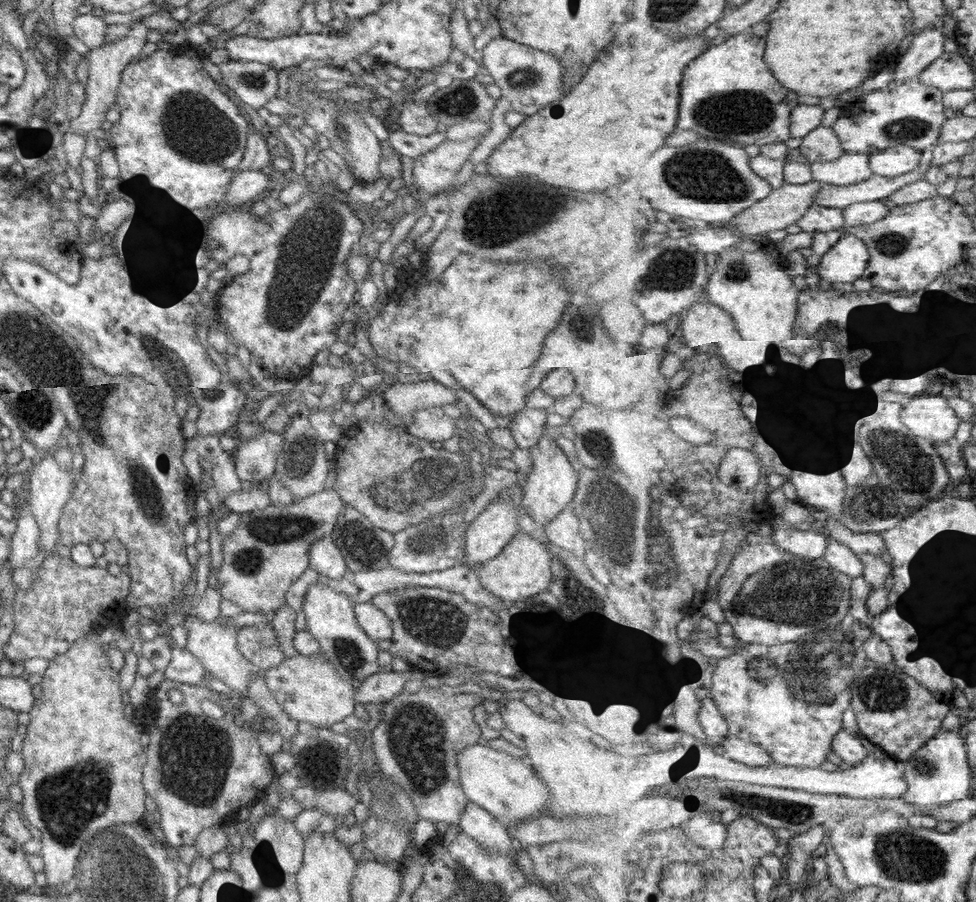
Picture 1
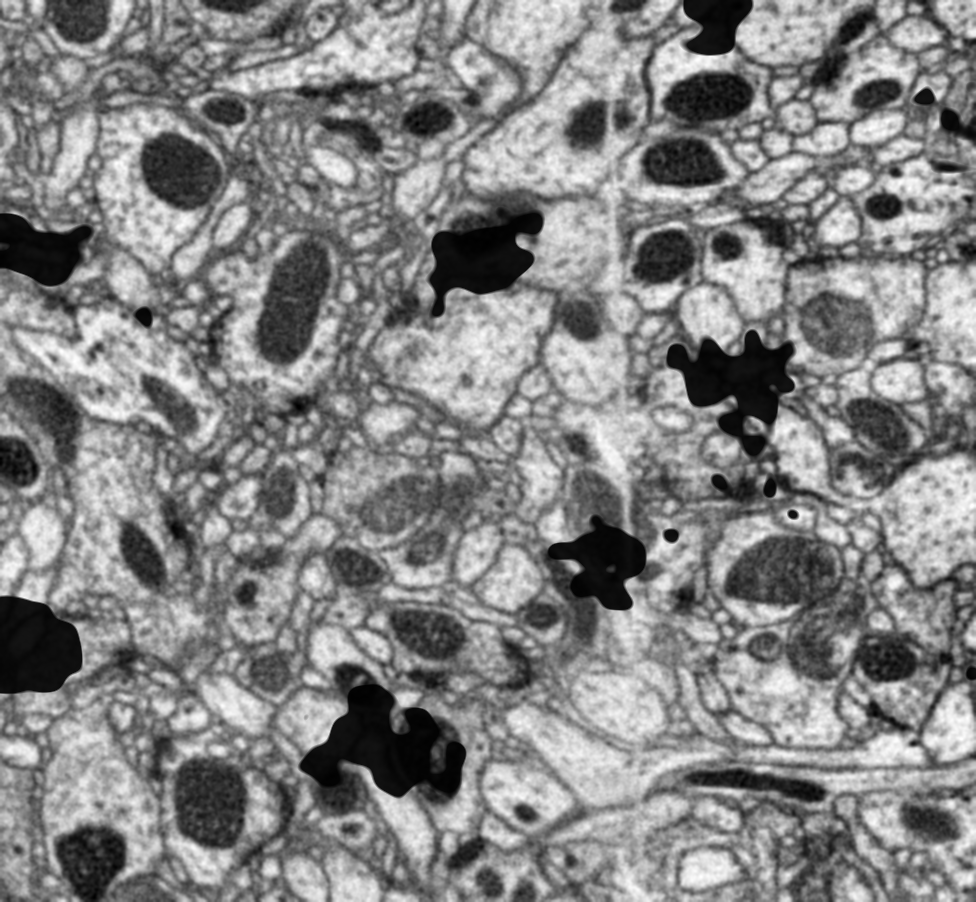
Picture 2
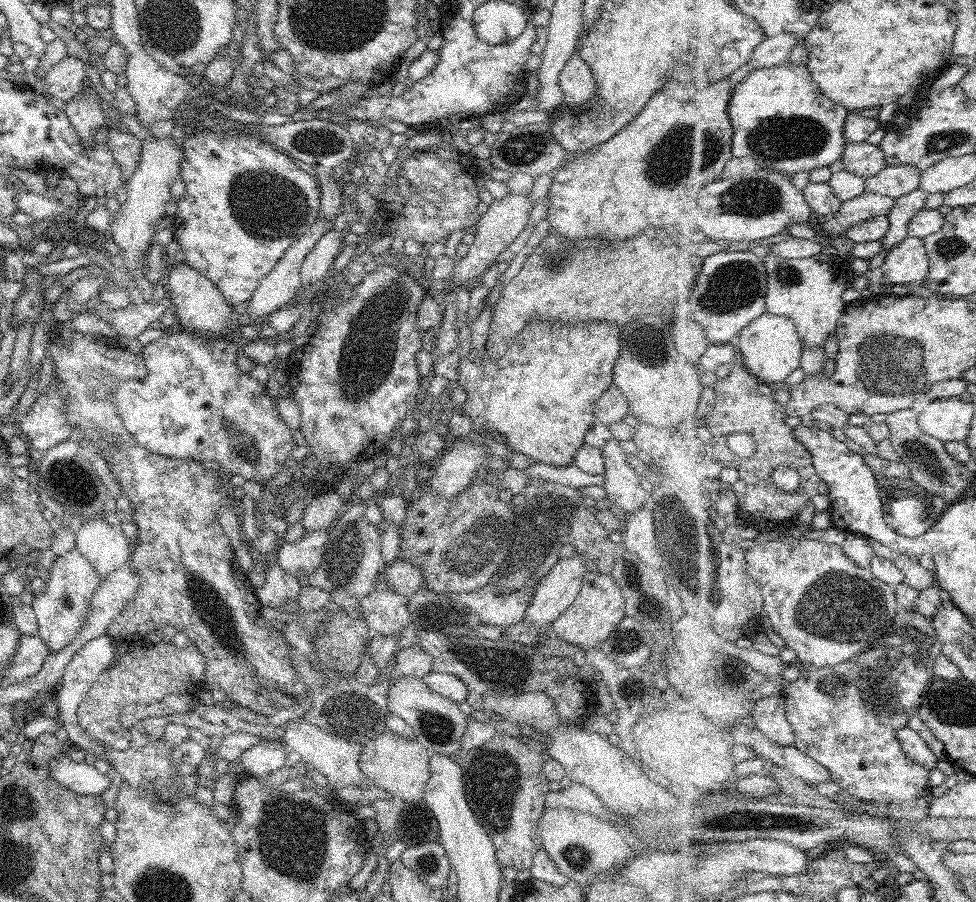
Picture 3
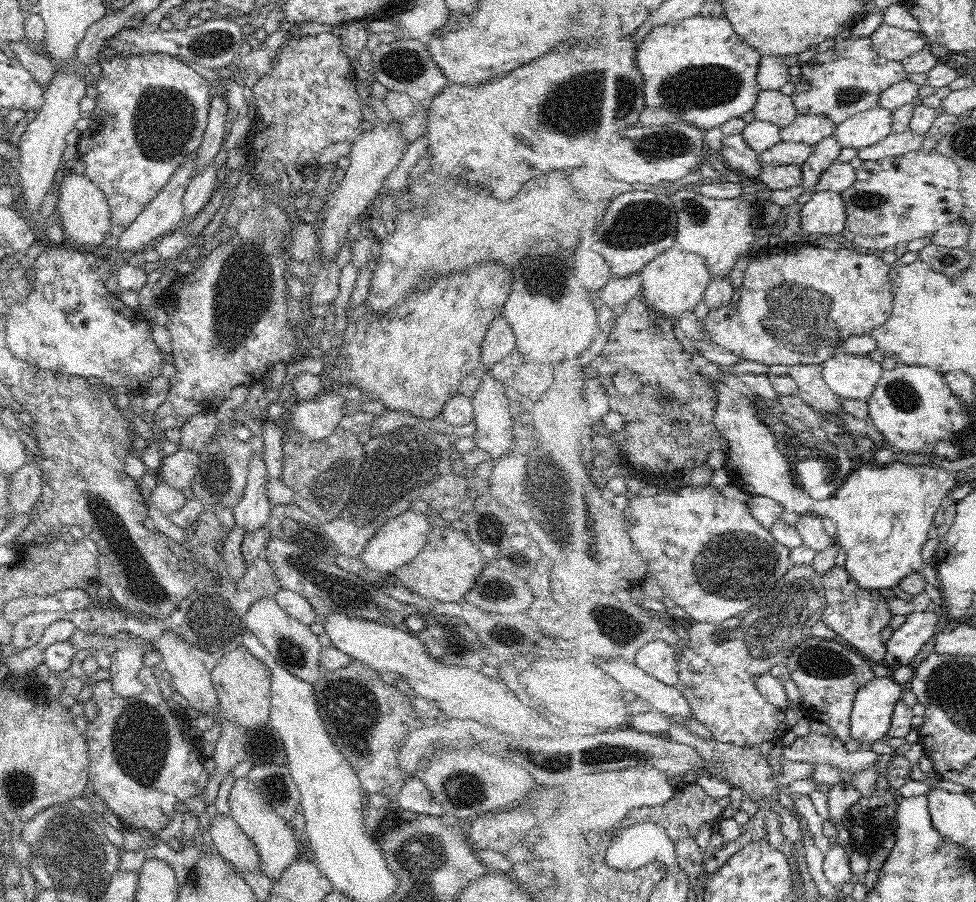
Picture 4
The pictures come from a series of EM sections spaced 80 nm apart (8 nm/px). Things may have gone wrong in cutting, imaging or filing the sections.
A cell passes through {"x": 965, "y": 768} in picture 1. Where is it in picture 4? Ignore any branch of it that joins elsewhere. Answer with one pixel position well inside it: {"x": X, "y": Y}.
{"x": 874, "y": 707}

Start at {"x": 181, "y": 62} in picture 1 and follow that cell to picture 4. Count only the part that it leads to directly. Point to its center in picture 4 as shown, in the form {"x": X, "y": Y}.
{"x": 149, "y": 116}

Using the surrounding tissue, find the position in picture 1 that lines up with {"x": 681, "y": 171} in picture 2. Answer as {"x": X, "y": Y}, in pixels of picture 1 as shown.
{"x": 701, "y": 185}

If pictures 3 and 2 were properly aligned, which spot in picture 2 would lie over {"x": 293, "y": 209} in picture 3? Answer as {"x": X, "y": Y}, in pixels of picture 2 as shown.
{"x": 206, "y": 180}

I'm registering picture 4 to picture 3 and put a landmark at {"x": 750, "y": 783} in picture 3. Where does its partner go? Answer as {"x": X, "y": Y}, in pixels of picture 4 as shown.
{"x": 633, "y": 721}

